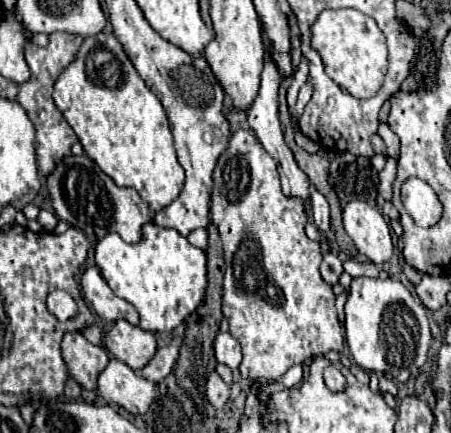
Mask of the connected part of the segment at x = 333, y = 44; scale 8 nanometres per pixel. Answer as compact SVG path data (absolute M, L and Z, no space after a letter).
M323 10L311 26L313 48L321 54L325 72L355 98L371 98L383 86L387 74L387 40L377 22L359 10Z

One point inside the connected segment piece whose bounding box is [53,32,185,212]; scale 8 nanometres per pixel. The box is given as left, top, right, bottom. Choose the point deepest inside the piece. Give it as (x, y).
(122, 126)

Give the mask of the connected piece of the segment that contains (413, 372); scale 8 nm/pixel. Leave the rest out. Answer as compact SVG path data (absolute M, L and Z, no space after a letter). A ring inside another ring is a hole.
M353 278L351 292L345 304L345 340L353 360L367 372L379 372L397 384L419 374L419 368L427 362L431 332L427 310L417 298L393 278ZM381 328L381 344L379 344Z

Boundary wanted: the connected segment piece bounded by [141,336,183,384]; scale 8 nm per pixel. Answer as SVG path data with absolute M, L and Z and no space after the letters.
M175 336L169 346L159 348L157 354L153 356L153 360L141 370L141 376L151 380L151 382L155 382L155 384L159 384L163 378L167 378L171 374L175 362L177 362L177 358L179 358L181 342L183 342L183 338Z

